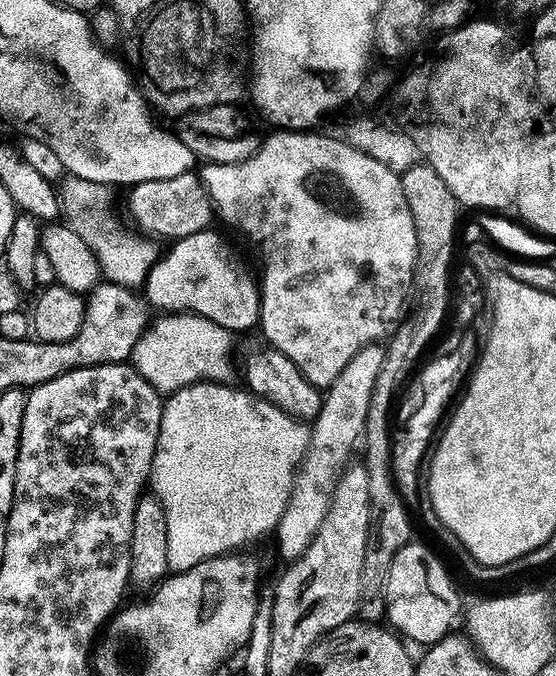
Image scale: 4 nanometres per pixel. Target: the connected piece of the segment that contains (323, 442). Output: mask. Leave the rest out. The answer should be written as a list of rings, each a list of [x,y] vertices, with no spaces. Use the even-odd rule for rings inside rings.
[[[381,345],[365,347],[325,393],[321,412],[311,427],[309,450],[296,476],[285,514],[274,534],[274,538],[278,540],[278,550],[287,563],[300,560],[302,554],[313,544],[322,522],[328,517],[333,494],[347,467],[345,464],[356,444],[359,445],[365,435],[370,404],[385,354]]]

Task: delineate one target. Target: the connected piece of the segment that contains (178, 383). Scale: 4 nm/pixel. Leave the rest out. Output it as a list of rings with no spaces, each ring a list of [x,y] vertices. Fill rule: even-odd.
[[[164,314],[159,319],[142,336],[130,359],[141,378],[154,390],[173,394],[194,384],[231,381],[233,333],[191,314]]]

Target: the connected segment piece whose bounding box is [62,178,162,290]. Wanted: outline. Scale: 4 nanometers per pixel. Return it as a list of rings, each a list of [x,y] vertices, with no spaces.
[[[77,178],[65,179],[63,184],[63,215],[70,227],[76,231],[77,237],[86,241],[88,246],[92,248],[100,263],[101,273],[113,284],[119,284],[131,290],[140,290],[140,287],[143,289],[148,283],[148,275],[156,261],[162,256],[161,250],[156,249],[154,246],[156,244],[142,234],[135,234],[136,236],[108,236],[108,228],[100,221],[99,212],[112,204],[113,189],[109,185],[95,184]]]

